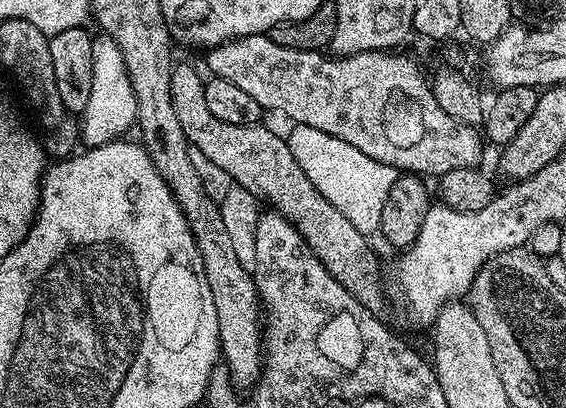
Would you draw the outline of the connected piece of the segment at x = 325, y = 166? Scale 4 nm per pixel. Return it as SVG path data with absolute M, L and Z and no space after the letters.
M295 124L291 129L291 153L293 158L297 158L297 166L305 170L309 182L313 182L313 186L317 186L317 190L321 190L321 194L329 198L329 202L337 206L337 210L341 210L341 214L345 214L345 218L349 218L353 226L357 226L357 230L365 234L378 233L381 209L385 206L389 189L393 187L396 168L385 166L385 162L377 162L368 155L361 154L348 142L322 133L309 125Z

